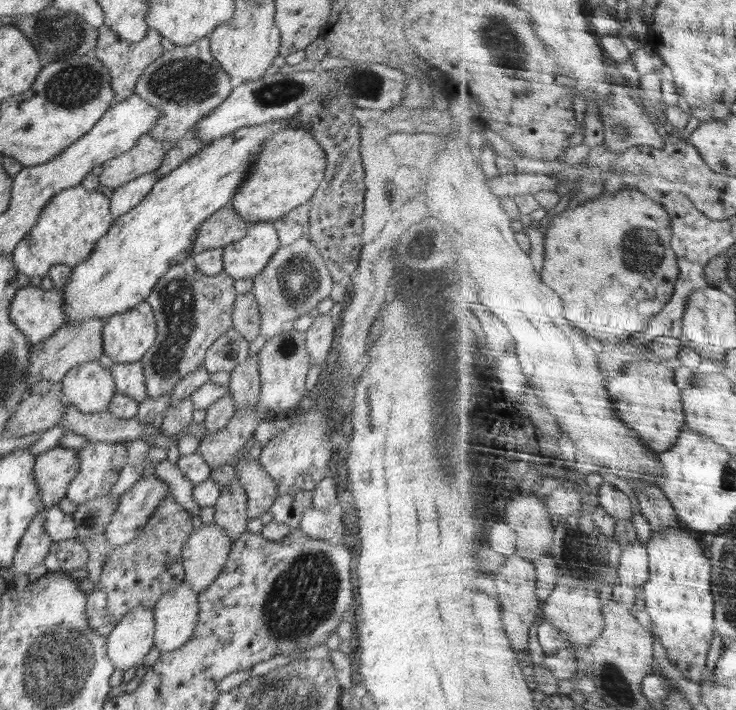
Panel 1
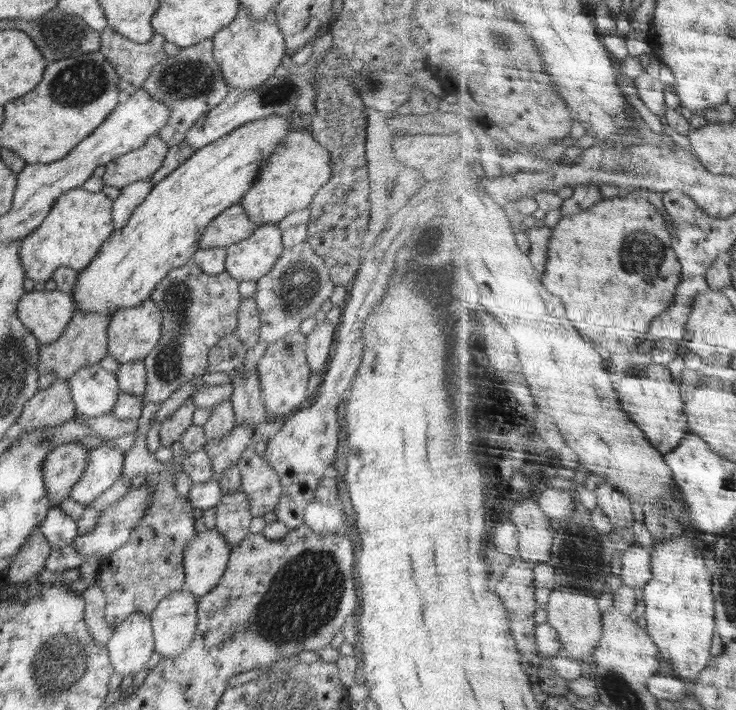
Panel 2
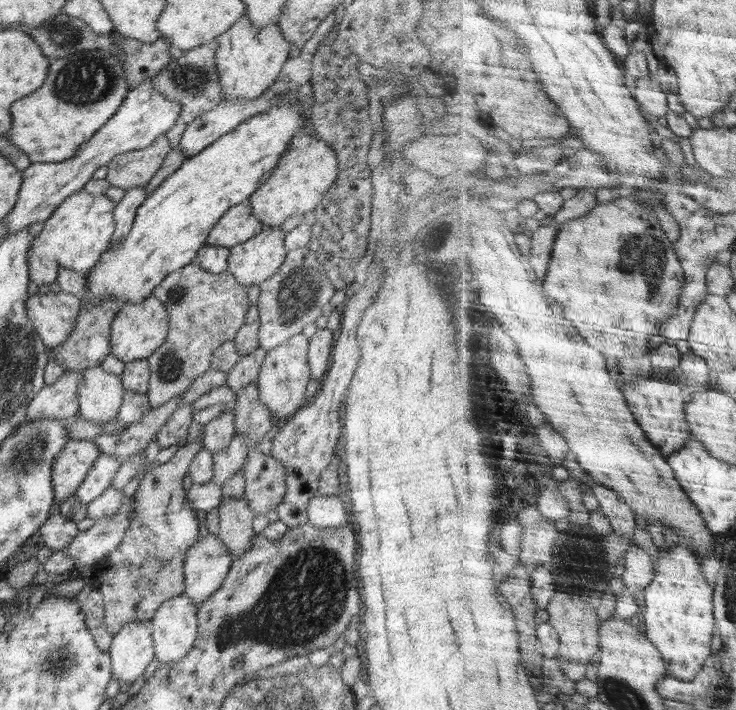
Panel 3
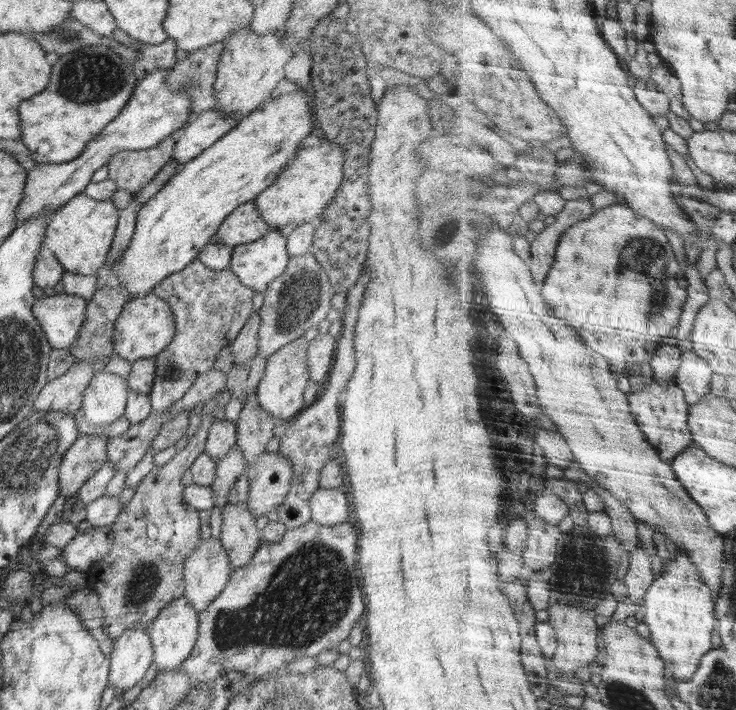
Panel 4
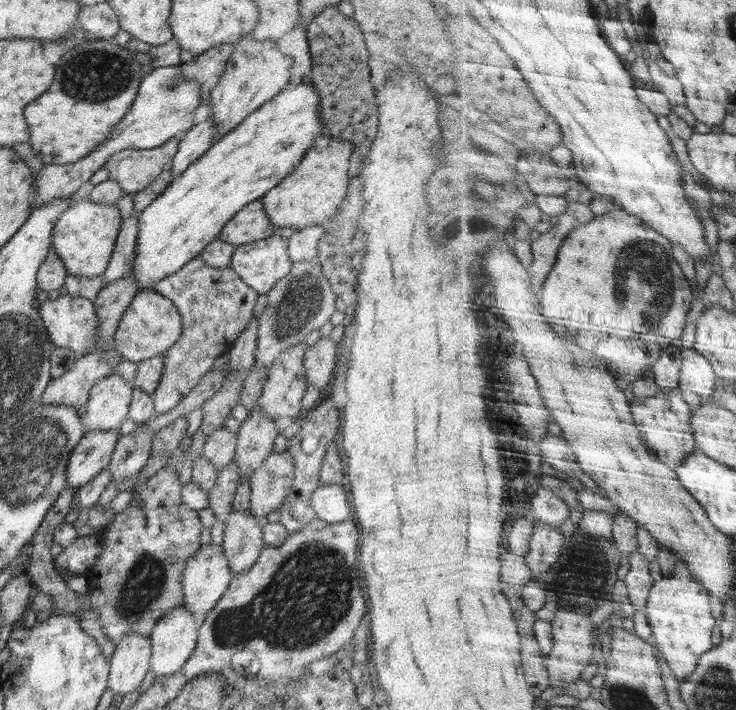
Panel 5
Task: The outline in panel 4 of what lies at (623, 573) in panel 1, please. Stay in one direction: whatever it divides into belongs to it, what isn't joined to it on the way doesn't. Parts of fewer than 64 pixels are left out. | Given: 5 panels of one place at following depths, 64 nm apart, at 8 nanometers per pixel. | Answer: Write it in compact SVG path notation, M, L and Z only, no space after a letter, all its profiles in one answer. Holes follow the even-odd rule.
M642 547L628 554L627 557L631 561L631 565L624 580L629 588L629 597L637 606L638 611L635 616L638 620L644 620L645 598L656 580L652 558ZM640 604L643 606L640 606Z

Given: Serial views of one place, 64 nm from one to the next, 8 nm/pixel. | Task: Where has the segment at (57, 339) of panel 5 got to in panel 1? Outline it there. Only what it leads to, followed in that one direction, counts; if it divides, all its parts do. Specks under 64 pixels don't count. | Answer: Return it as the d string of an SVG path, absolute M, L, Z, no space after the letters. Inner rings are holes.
M29 284L16 291L9 304L8 314L33 345L59 332L61 326L68 322L63 304L63 293L60 290L45 290Z

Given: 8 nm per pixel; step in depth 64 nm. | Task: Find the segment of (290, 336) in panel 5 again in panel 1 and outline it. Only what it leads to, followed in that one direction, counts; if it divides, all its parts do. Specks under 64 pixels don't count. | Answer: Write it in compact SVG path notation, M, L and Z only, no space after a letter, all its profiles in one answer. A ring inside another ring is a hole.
M307 233L289 245L281 244L270 257L263 271L253 278L251 292L258 303L262 336L269 339L284 334L284 331L292 330L296 318L316 308L321 300L331 296L332 290L331 274L320 251L308 238Z

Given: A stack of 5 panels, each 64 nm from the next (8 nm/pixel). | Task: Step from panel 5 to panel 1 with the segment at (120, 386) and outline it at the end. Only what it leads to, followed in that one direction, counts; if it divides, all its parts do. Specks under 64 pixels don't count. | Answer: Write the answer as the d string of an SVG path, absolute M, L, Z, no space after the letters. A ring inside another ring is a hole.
M99 361L78 363L75 367L68 369L60 385L65 398L78 411L84 414L98 414L108 410L110 399L116 394L111 372L102 367Z

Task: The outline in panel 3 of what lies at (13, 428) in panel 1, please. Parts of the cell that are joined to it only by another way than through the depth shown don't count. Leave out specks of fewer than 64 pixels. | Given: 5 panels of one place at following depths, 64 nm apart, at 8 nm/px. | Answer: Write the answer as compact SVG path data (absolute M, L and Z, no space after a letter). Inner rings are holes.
M69 370L53 384L44 385L30 402L25 422L74 419L79 410L77 390L84 371Z

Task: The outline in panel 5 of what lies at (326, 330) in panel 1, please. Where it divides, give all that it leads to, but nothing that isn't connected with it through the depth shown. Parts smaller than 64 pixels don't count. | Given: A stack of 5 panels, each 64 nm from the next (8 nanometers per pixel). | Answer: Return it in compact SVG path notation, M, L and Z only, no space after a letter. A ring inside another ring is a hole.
M321 337L317 343L305 350L304 368L307 382L319 388L320 392L324 392L335 373L337 346L330 337Z

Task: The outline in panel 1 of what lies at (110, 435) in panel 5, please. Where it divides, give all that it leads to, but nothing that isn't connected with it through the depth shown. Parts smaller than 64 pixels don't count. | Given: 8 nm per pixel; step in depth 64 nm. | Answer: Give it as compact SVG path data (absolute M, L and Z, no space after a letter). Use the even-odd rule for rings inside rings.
M58 446L36 458L36 464L33 465L34 475L41 503L46 509L58 505L60 500L66 498L68 486L78 474L78 452L80 450Z

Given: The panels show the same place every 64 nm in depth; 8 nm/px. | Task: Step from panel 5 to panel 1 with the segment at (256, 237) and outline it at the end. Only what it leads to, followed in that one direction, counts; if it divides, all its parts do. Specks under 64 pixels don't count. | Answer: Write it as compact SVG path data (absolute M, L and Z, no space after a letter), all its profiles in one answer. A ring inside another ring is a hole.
M232 204L209 214L196 231L189 258L191 259L194 254L204 250L223 248L231 242L244 238L249 225L248 221L232 209Z

